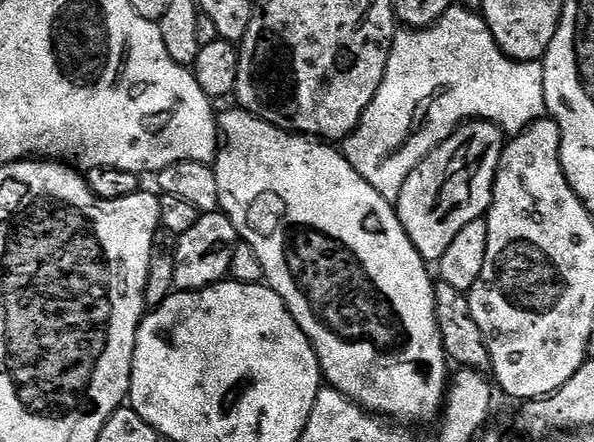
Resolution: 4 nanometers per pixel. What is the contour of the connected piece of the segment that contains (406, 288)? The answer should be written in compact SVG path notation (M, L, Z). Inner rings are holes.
M233 110L226 116L221 116L220 135L224 142L212 164L216 173L216 185L220 185L218 206L230 218L232 225L236 225L239 240L252 245L256 257L260 257L260 265L264 265L266 286L272 288L282 298L288 313L292 313L296 325L300 325L300 329L308 337L318 358L318 366L322 369L323 380L340 393L344 393L344 397L357 403L363 411L373 413L375 416L389 417L404 425L426 423L429 419L437 420L446 398L448 360L436 321L436 297L434 296L436 283L432 278L431 268L426 260L420 257L416 245L412 245L404 225L398 220L395 204L391 200L380 197L380 193L376 193L376 189L372 189L372 185L368 185L368 181L364 181L364 177L360 177L360 173L352 169L352 165L337 146L319 141L314 137L285 131L283 127L272 125L247 111Z

